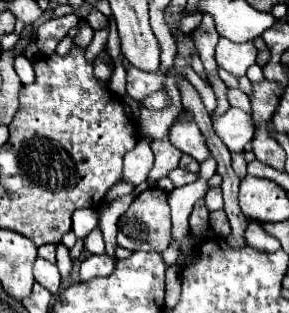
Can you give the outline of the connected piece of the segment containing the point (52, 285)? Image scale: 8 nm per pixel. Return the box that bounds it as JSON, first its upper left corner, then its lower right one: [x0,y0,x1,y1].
[33,258,61,292]

